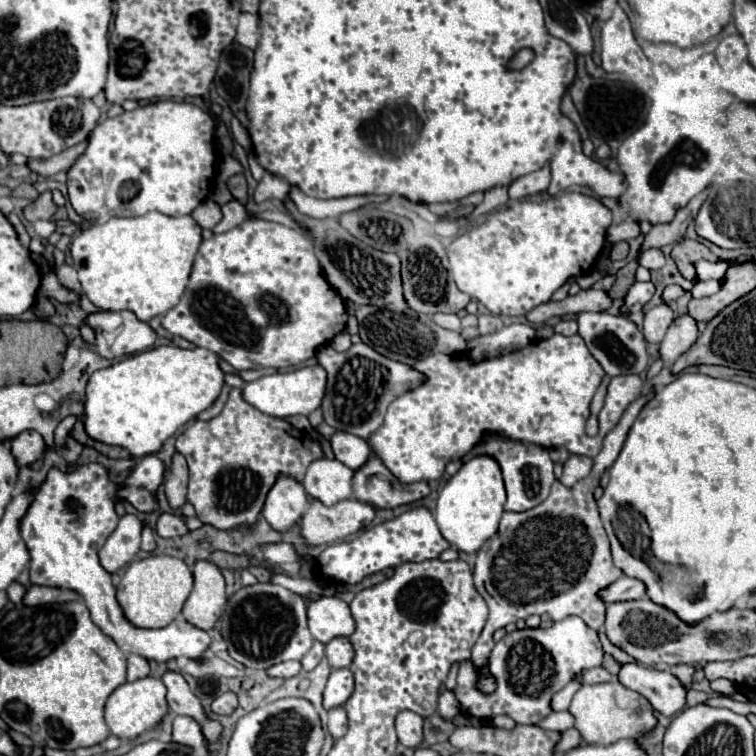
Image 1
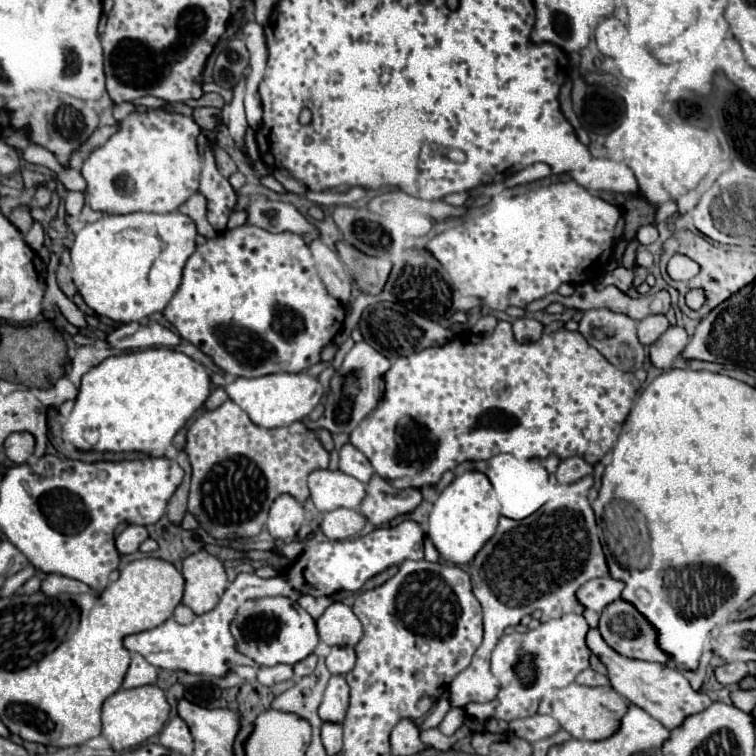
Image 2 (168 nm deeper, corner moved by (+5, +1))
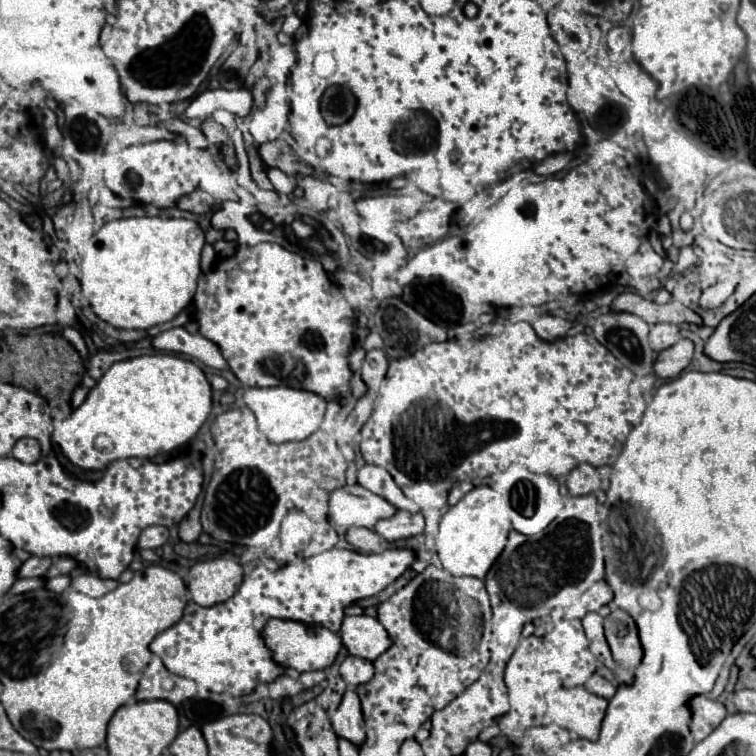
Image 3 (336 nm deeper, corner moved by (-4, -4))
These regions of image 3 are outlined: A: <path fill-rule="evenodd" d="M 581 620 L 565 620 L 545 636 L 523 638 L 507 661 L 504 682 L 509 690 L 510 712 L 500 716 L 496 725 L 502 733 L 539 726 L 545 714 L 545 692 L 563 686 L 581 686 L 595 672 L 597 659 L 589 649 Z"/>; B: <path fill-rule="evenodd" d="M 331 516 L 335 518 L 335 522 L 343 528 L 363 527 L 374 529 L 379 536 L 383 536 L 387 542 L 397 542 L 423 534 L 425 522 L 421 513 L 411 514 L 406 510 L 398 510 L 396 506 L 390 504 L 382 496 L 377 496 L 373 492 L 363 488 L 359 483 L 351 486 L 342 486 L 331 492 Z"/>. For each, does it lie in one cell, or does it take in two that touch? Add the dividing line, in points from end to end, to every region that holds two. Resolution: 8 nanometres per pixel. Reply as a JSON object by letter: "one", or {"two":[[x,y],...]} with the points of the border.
{"A":"one","B":{"two":[[398,511],[389,517],[381,519],[374,528]]}}

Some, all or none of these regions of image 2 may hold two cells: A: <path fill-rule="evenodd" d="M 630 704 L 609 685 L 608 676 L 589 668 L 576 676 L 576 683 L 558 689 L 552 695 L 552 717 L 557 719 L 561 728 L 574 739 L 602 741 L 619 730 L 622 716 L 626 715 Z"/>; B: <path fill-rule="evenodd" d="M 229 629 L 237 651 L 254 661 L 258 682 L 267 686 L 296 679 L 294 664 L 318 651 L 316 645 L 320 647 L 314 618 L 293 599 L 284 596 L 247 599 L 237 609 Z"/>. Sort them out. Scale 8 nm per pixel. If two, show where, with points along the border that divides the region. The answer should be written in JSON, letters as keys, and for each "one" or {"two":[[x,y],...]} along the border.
{"A":{"two":[[576,683],[592,686],[608,684]]},"B":{"two":[[292,666],[290,664],[278,663],[271,666],[258,665],[256,667]]}}

